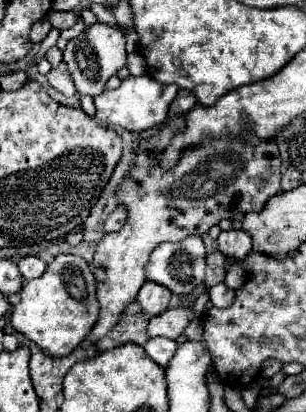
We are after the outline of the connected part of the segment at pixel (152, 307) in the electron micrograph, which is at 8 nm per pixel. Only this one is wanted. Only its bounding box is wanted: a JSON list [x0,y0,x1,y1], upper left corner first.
[137,281,171,317]

